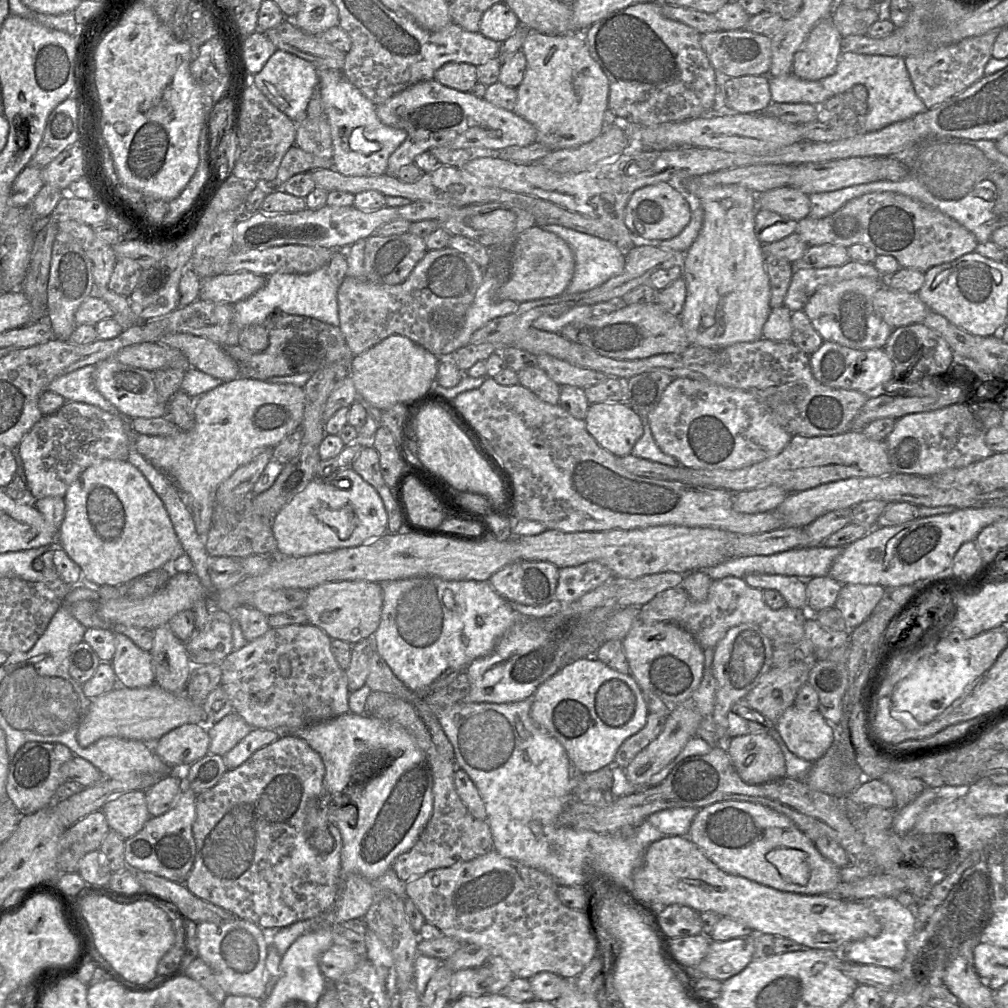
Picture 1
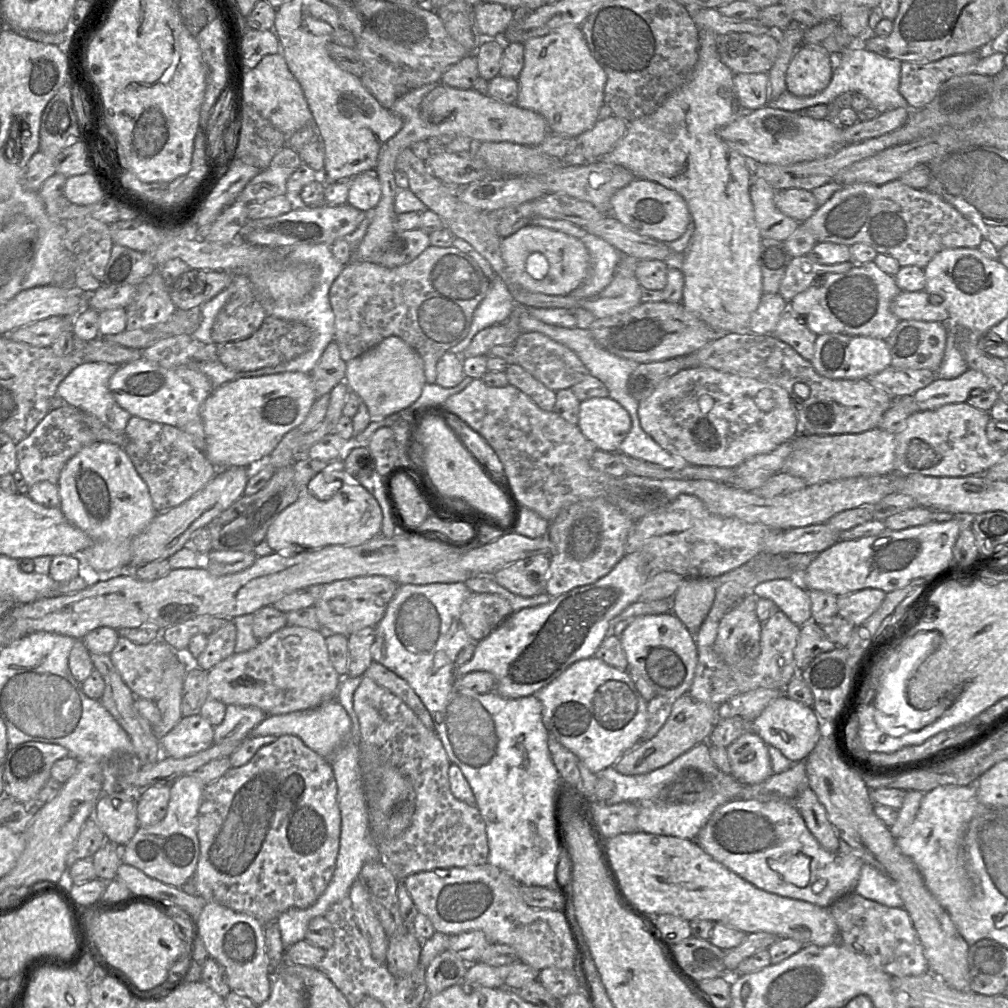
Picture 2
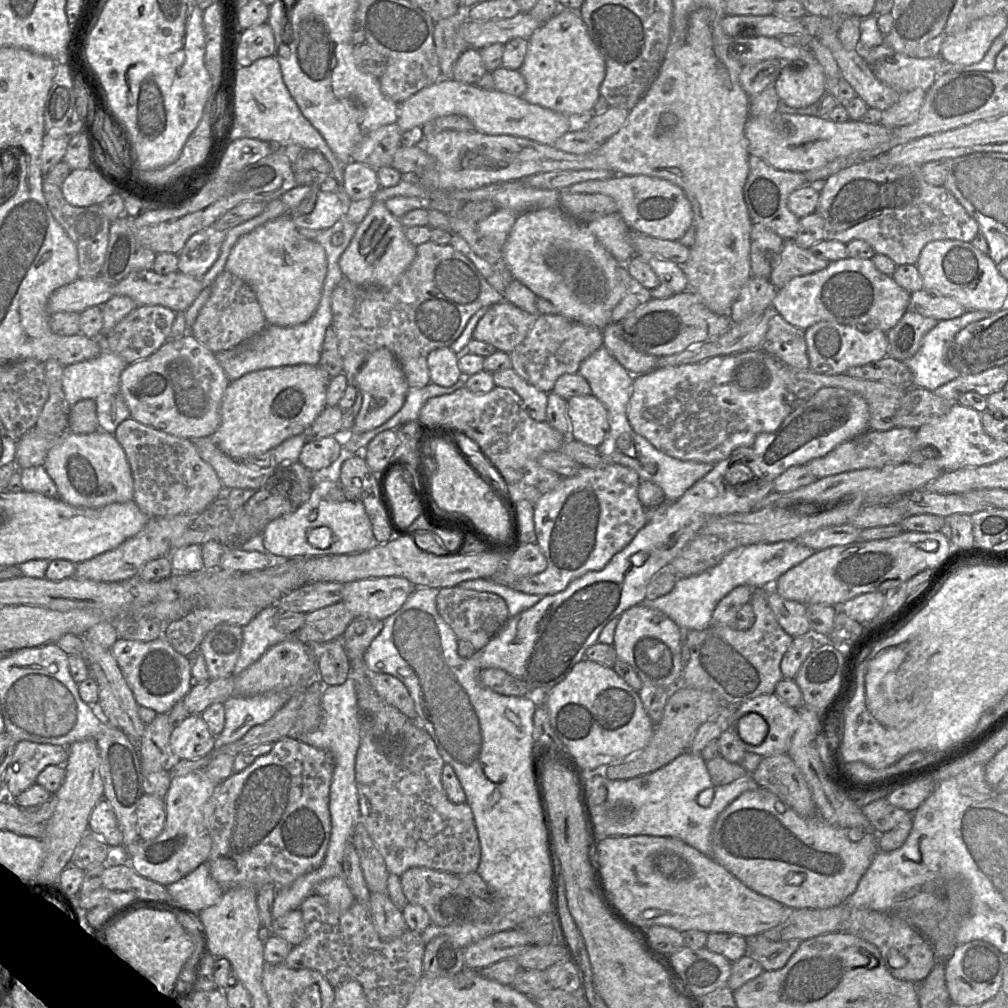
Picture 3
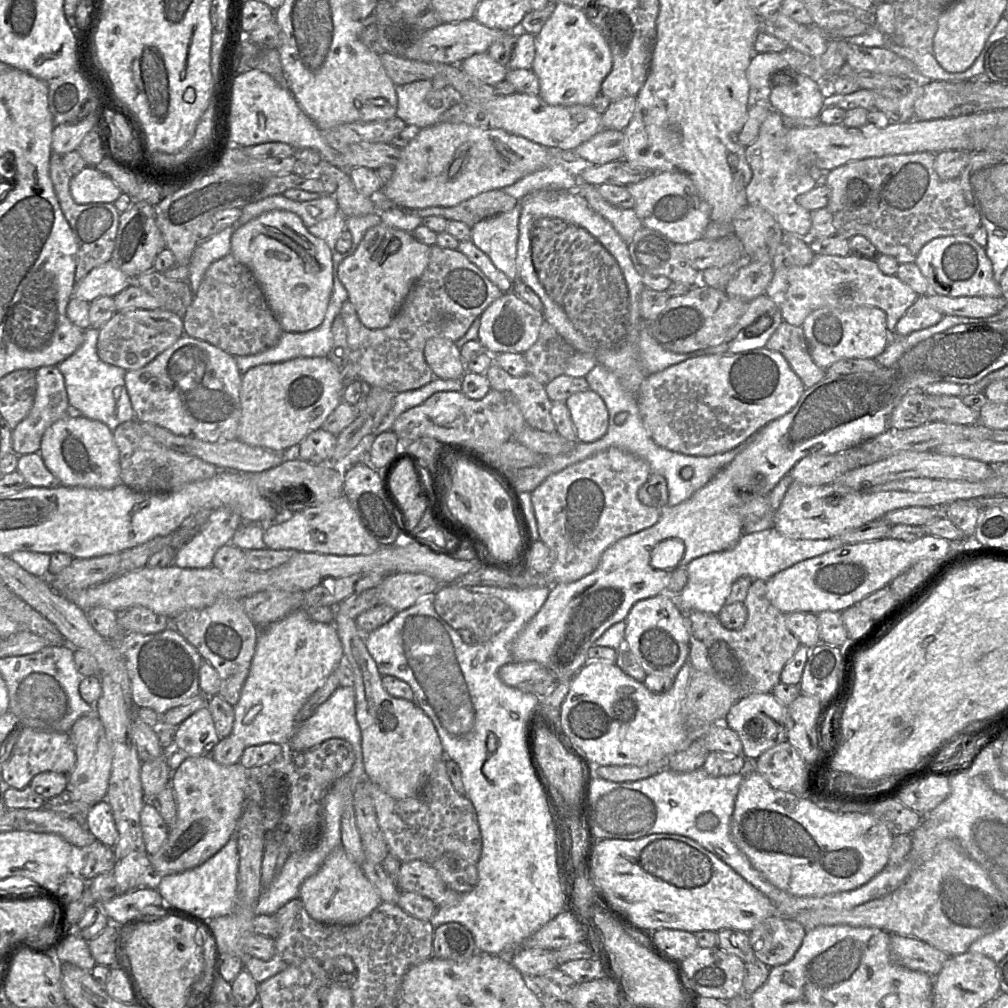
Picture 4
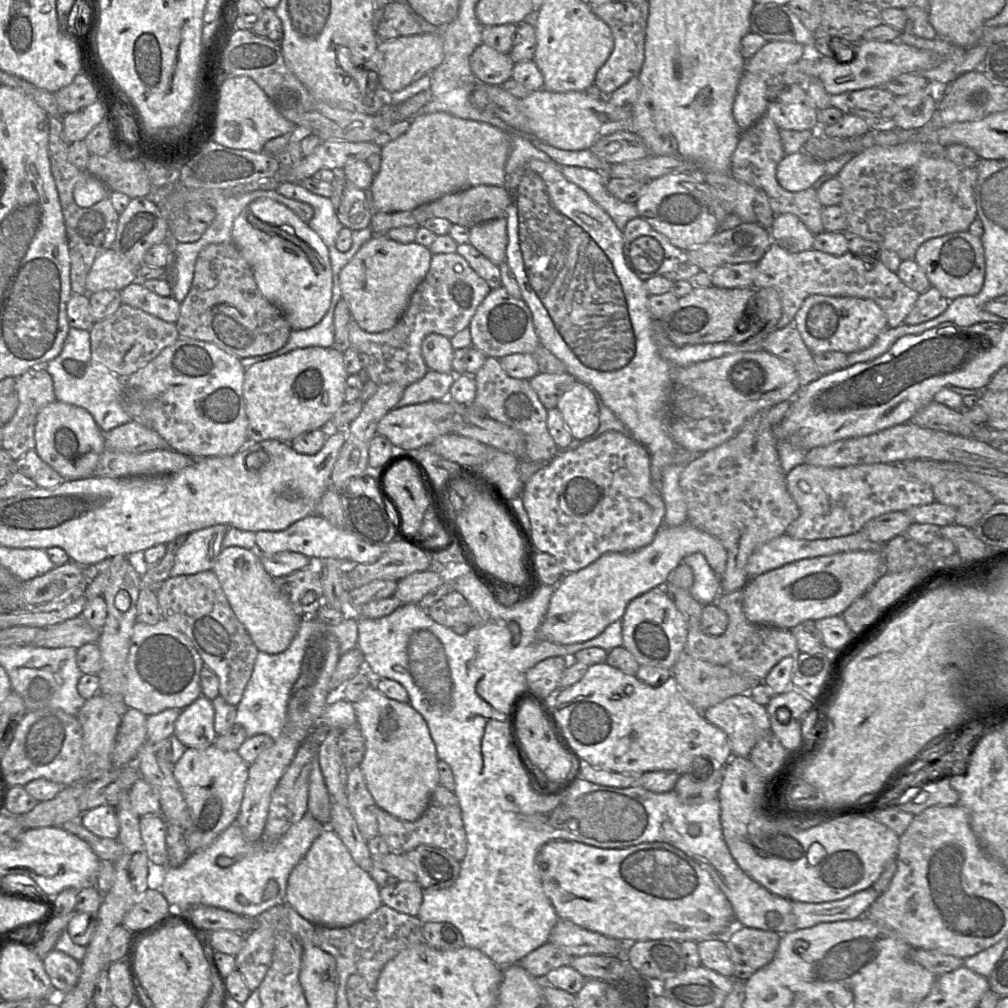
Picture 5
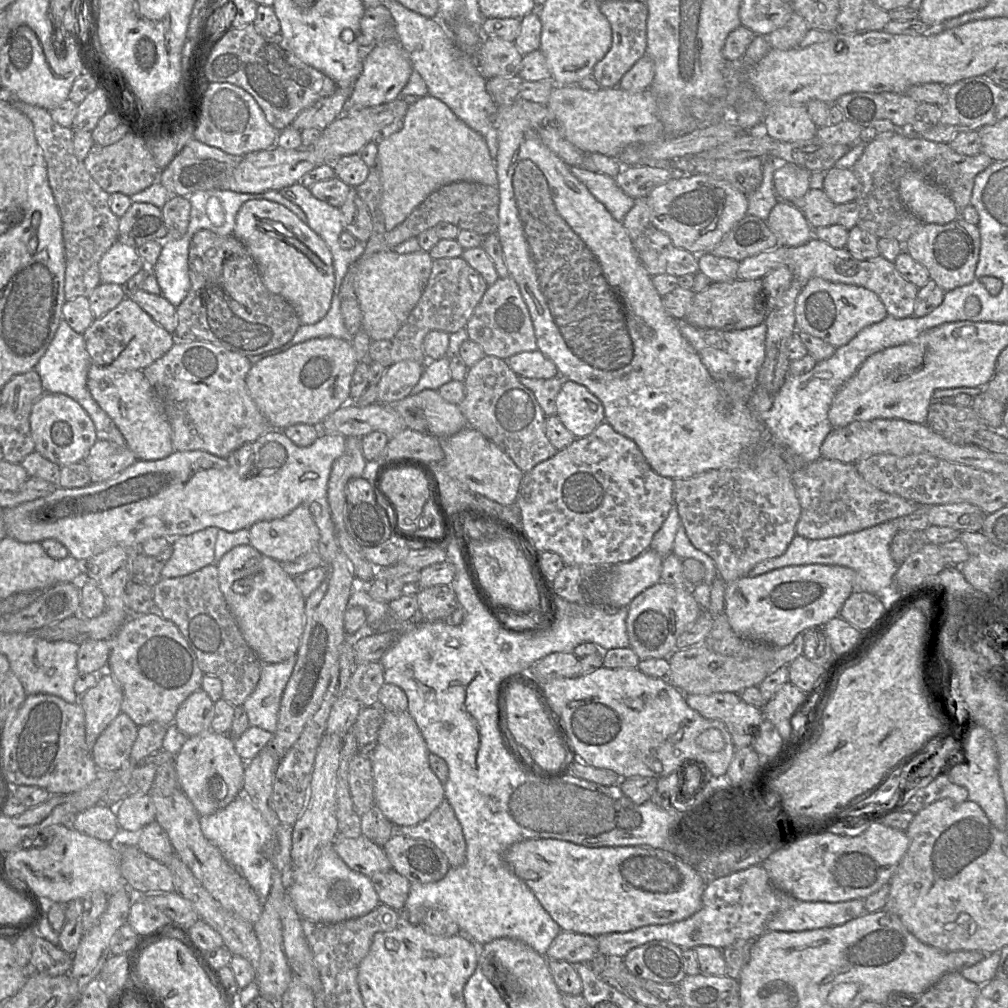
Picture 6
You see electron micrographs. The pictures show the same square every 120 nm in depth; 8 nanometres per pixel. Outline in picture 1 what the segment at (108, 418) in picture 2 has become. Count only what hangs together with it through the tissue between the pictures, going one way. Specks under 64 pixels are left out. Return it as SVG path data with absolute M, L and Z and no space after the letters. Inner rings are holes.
M88 365L82 368L79 368L71 373L66 375L62 375L60 377L55 378L47 387L47 391L52 391L61 395L66 402L80 402L86 403L90 405L97 406L102 410L109 412L113 415L120 416L124 418L126 421L131 422L132 429L132 419L129 417L125 417L110 401L108 401L95 387L94 384L94 373L96 371L96 365Z

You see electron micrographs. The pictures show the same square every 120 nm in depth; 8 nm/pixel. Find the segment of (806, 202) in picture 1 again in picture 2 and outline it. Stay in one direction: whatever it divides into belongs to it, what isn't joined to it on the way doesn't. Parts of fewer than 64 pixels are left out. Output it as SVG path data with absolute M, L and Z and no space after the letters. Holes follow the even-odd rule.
M801 188L777 191L774 203L783 214L798 223L810 218L819 206L813 193Z

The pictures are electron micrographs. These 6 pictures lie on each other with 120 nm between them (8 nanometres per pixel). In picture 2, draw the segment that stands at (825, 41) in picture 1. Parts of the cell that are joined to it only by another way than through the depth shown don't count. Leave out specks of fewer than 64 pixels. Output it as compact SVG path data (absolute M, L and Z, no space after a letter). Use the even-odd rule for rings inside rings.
M802 44L794 53L786 72L786 91L809 97L823 91L834 70L834 56L824 47Z

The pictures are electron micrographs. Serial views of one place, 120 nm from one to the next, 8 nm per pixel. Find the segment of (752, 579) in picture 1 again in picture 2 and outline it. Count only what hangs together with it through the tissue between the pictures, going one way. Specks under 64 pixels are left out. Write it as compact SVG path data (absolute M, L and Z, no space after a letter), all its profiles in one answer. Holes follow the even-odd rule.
M798 578L765 581L758 584L752 593L757 598L773 601L798 626L812 620L808 592Z

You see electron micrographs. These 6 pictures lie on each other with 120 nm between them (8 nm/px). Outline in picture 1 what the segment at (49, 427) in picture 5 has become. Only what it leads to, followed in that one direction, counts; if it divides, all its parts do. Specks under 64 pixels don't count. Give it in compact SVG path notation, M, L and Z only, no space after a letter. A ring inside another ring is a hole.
M104 459L88 467L67 489L63 497L65 503L65 518L58 531L58 546L63 548L69 557L82 570L82 580L91 586L119 585L140 577L152 570L170 567L173 560L184 553L184 549L177 537L172 521L164 503L154 491L145 476L131 463L122 460Z

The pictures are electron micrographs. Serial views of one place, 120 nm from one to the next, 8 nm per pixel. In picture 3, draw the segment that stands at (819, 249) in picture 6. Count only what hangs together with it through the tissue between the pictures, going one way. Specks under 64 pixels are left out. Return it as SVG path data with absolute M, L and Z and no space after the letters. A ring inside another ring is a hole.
M847 257L830 262L821 271L791 279L778 290L772 308L788 323L803 330L820 321L831 321L863 332L879 329L886 333L908 310L910 297L911 293L880 272L871 259Z

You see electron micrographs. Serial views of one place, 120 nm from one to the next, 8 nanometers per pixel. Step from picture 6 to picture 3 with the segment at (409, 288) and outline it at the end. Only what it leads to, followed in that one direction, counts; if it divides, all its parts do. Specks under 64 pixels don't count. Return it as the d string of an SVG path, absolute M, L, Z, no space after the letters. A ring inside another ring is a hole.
M374 201L368 214L358 225L350 245L340 256L339 267L343 276L356 285L389 289L411 265L416 256L416 251L417 247L405 235L405 227L387 209L385 202Z

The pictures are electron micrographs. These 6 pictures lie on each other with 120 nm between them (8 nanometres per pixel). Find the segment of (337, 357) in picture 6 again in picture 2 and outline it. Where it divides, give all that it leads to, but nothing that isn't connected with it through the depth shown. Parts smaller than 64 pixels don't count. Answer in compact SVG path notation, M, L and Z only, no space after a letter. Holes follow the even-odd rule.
M282 372L242 377L221 385L203 403L206 458L217 469L256 467L266 461L282 437L304 421L317 397L310 374Z

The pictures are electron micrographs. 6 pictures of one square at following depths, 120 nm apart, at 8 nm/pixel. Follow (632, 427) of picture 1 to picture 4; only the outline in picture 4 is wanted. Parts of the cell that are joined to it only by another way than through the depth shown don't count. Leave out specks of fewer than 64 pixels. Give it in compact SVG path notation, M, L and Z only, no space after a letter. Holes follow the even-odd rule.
M594 391L577 392L567 398L577 441L590 443L605 435L609 424L609 414L603 399Z

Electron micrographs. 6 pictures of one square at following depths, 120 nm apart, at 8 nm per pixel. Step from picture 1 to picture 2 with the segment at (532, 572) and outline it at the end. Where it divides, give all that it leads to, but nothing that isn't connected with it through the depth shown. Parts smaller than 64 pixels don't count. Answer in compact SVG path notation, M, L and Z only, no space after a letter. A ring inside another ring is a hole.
M538 554L512 563L495 572L492 577L512 593L532 597L546 593L549 569L550 557Z

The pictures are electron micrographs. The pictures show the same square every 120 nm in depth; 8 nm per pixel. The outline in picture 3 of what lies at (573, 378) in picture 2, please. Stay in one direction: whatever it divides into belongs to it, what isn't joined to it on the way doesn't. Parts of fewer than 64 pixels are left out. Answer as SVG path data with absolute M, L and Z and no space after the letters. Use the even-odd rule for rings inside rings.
M540 314L523 341L509 354L512 369L529 384L550 393L563 374L578 373L580 364L603 346L603 330L559 314Z

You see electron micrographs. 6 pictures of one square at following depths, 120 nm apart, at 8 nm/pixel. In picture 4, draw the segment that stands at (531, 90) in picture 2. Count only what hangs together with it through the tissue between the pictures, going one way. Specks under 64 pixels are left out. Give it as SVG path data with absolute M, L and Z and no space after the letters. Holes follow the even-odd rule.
M563 3L555 4L552 15L535 36L535 58L531 69L539 79L540 98L553 106L592 105L611 68L610 48L584 10Z

